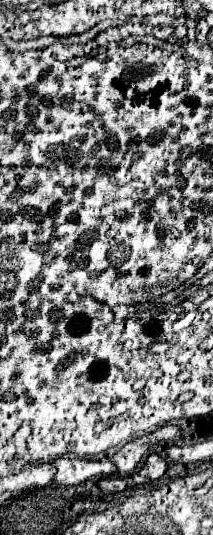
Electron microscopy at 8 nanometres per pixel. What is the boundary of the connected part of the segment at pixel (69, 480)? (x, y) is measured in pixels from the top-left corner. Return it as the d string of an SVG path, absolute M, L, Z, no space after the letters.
M60 457L54 461L58 473L54 481L62 485L78 485L84 483L90 477L102 475L114 475L118 469L110 459L100 459L100 461L90 461L90 459L72 459L72 457Z

